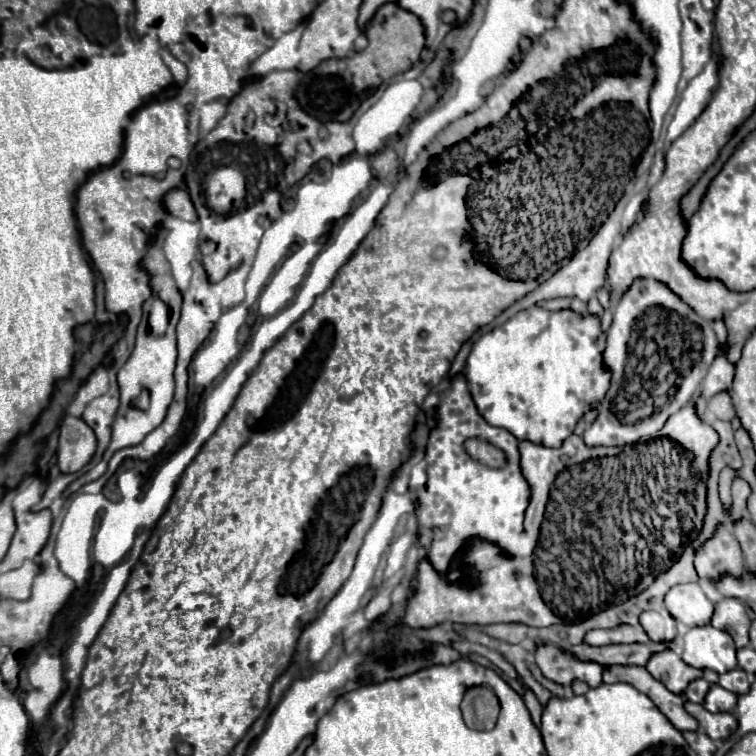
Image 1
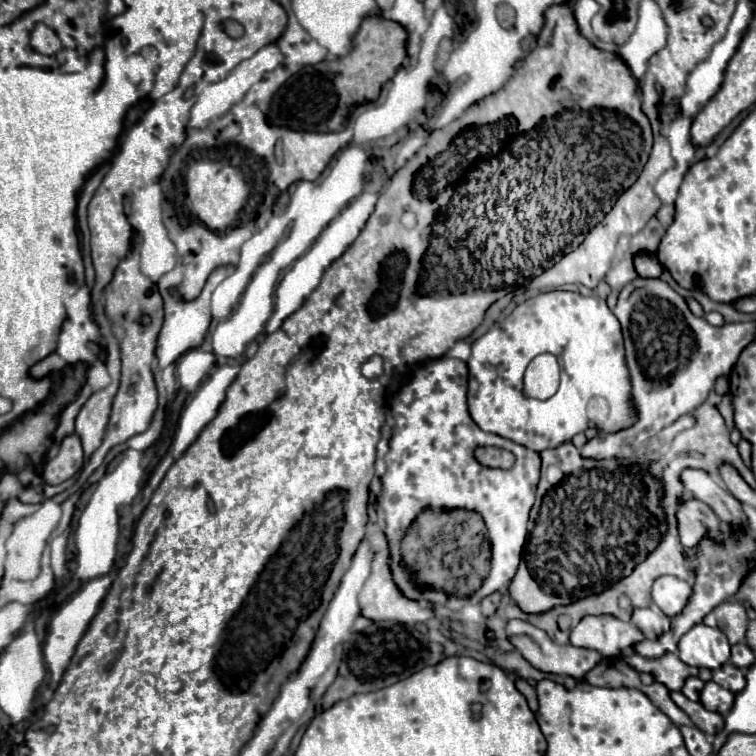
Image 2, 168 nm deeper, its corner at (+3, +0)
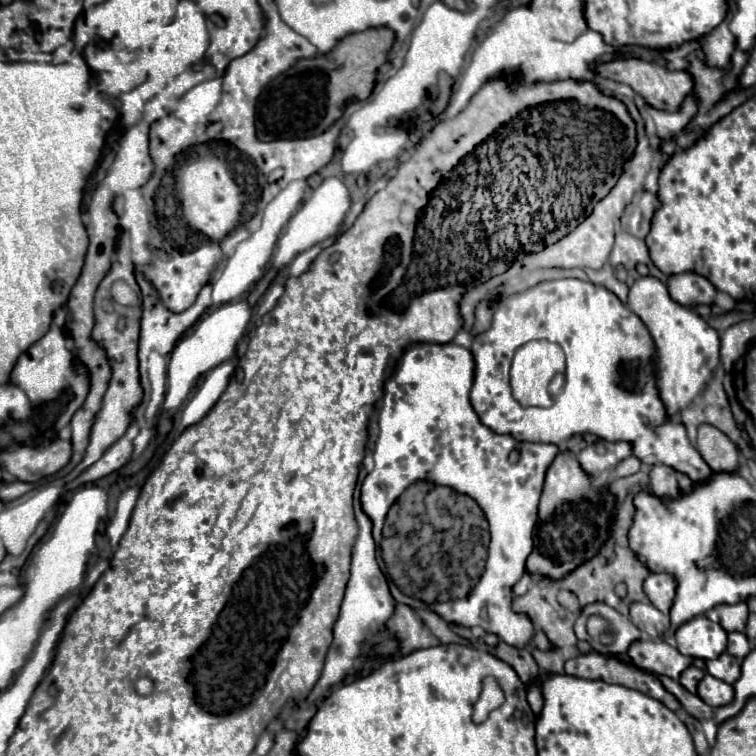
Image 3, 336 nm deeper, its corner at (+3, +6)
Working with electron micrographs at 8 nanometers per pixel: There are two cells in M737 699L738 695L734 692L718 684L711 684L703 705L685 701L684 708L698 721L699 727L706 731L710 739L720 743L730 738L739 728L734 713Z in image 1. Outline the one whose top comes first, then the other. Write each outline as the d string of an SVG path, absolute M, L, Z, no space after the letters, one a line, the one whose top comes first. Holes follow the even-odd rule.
M711 684L704 699L704 708L709 712L731 712L735 711L738 695L722 688L718 684Z
M685 701L684 708L698 721L699 727L706 731L706 735L716 743L727 740L739 728L734 712L712 713L706 710L704 705L689 701Z

